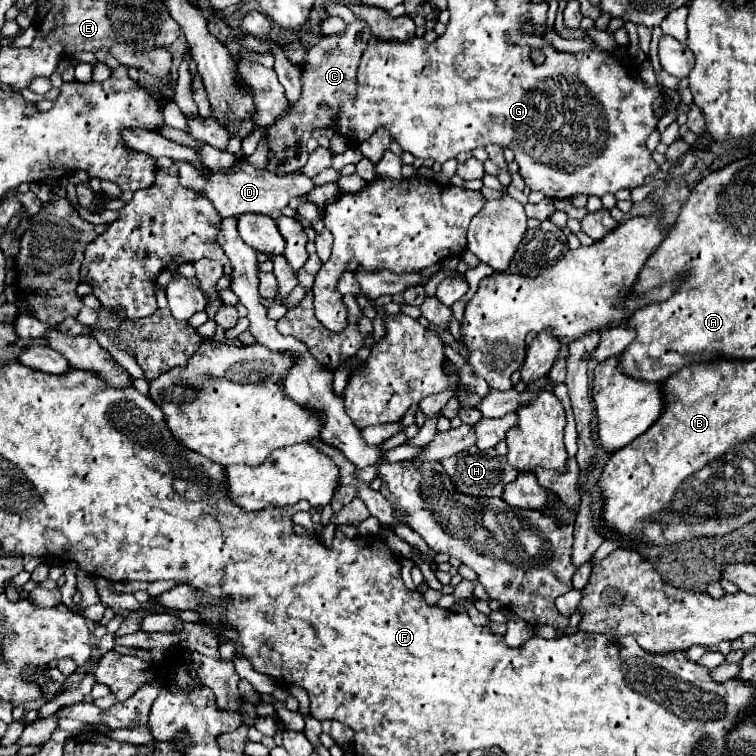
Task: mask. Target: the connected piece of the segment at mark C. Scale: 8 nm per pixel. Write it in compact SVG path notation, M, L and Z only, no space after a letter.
M356 19L354 23L348 23L342 33L326 35L314 47L310 47L306 55L306 67L302 69L304 89L300 101L294 107L290 107L288 113L266 131L268 145L274 153L272 161L268 161L268 169L272 173L284 175L298 171L306 165L306 141L310 139L312 131L316 127L328 127L328 123L334 121L334 115L340 109L340 105L356 95L356 69L370 37L372 35L368 23Z

